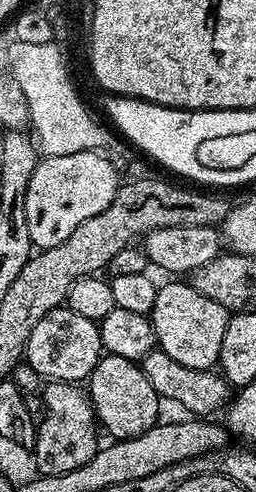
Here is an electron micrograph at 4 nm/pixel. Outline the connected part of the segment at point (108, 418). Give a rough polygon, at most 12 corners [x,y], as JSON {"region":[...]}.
{"region":[[103,355],[86,390],[113,439],[159,421],[162,399],[137,362]]}

